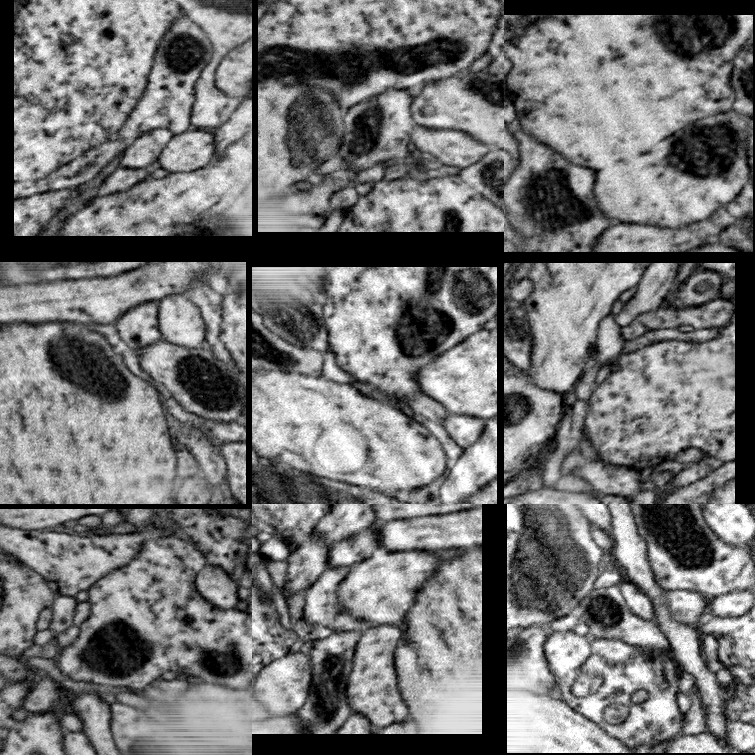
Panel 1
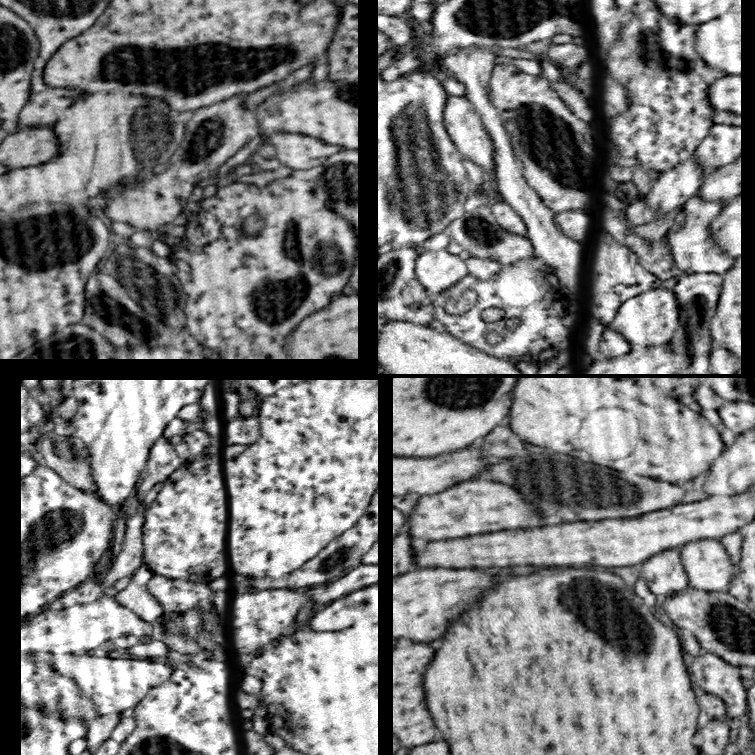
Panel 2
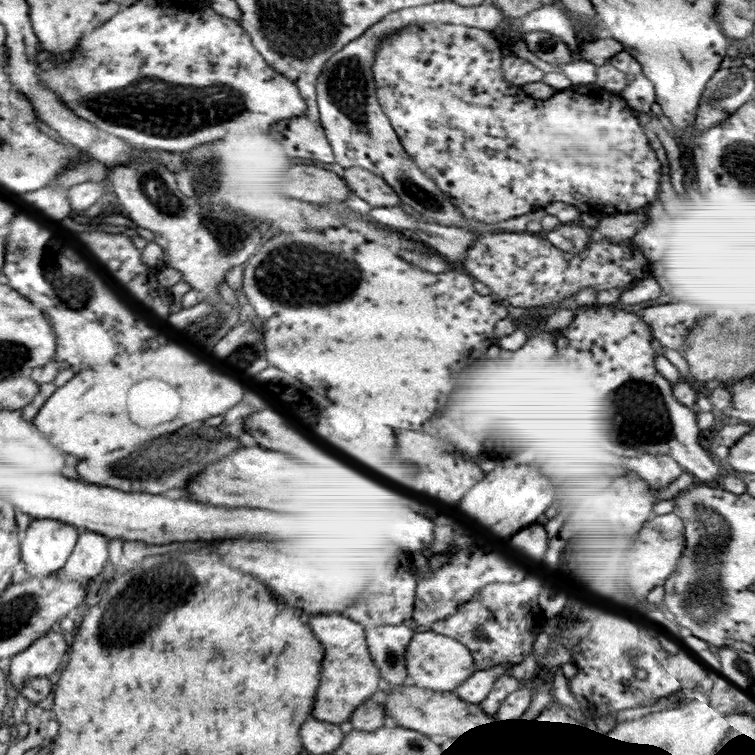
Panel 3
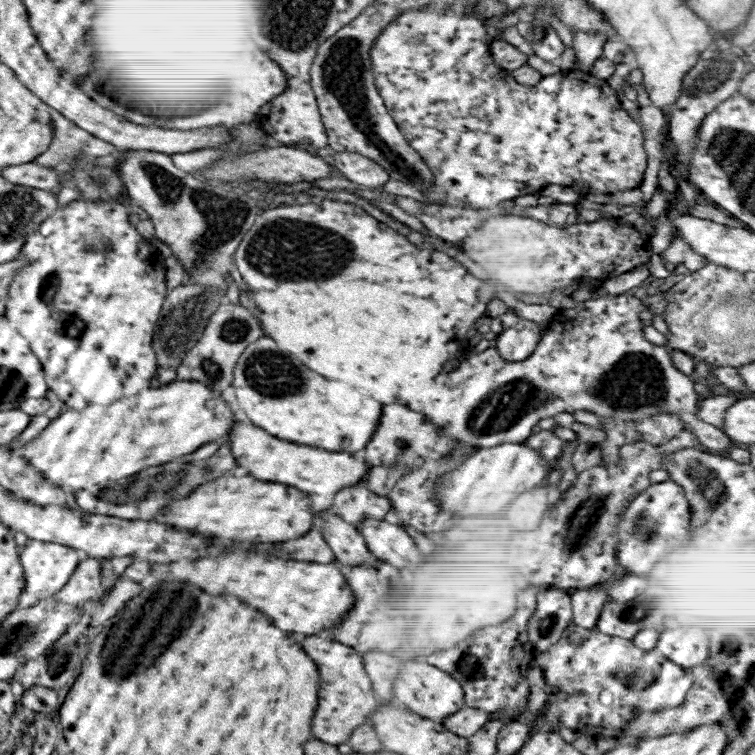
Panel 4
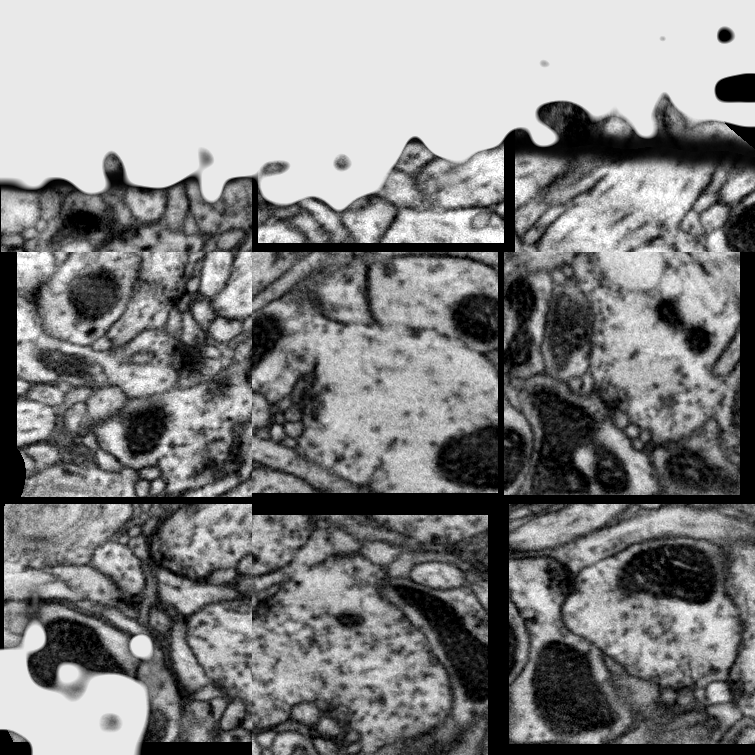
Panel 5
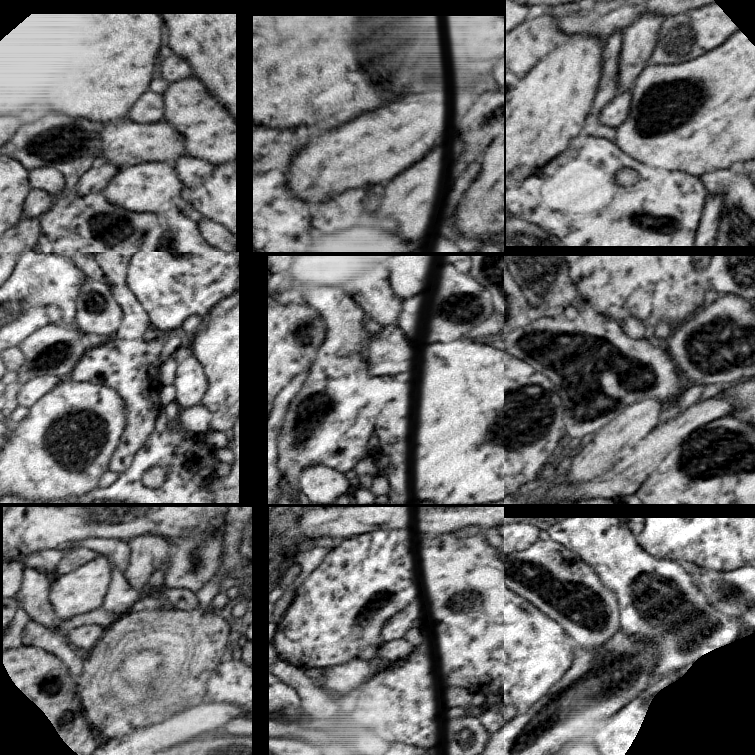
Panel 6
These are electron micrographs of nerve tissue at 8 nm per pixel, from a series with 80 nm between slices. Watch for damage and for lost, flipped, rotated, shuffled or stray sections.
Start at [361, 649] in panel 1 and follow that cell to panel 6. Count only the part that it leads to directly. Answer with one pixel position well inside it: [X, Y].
[213, 132]

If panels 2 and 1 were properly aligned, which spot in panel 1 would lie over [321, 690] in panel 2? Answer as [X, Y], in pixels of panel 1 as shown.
[567, 74]

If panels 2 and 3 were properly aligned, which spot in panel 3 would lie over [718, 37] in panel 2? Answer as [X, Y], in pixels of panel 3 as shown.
[385, 444]

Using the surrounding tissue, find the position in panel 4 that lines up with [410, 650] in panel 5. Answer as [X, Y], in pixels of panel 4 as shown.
[406, 105]

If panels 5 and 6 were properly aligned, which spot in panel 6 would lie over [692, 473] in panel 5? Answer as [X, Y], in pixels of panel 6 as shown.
[719, 349]

